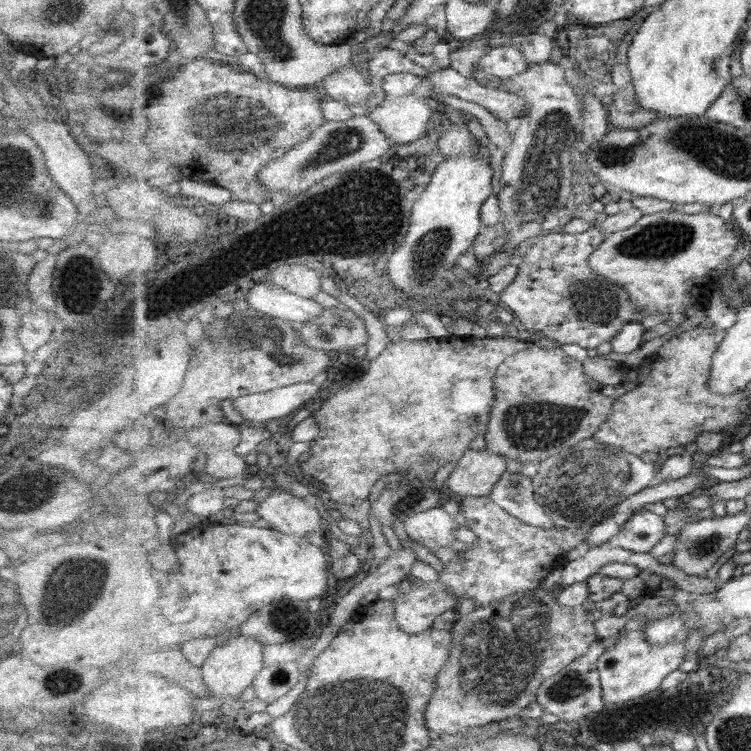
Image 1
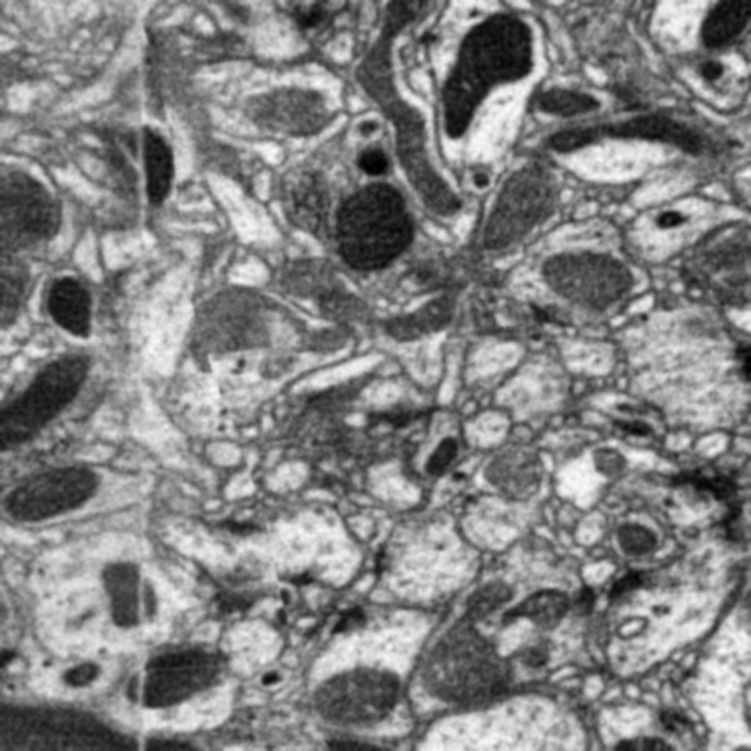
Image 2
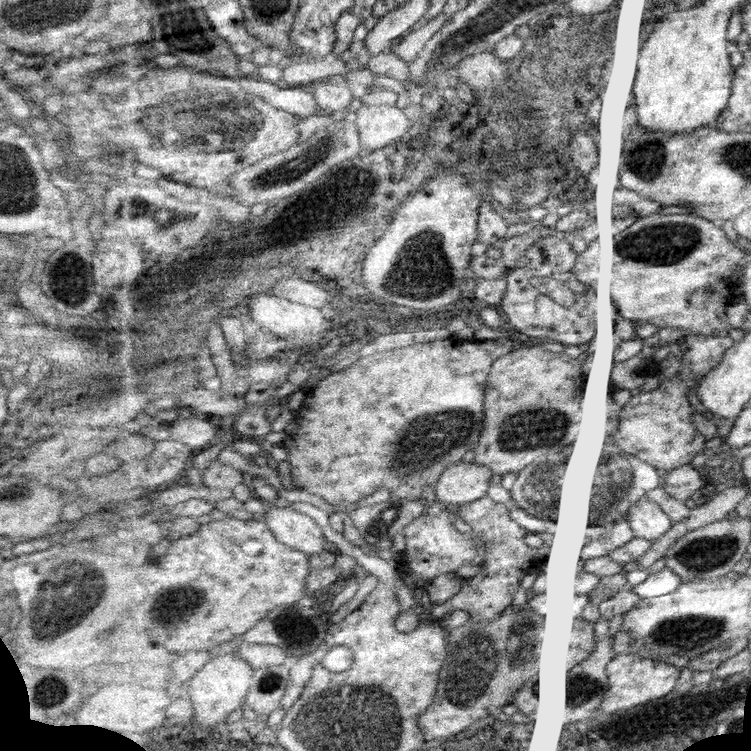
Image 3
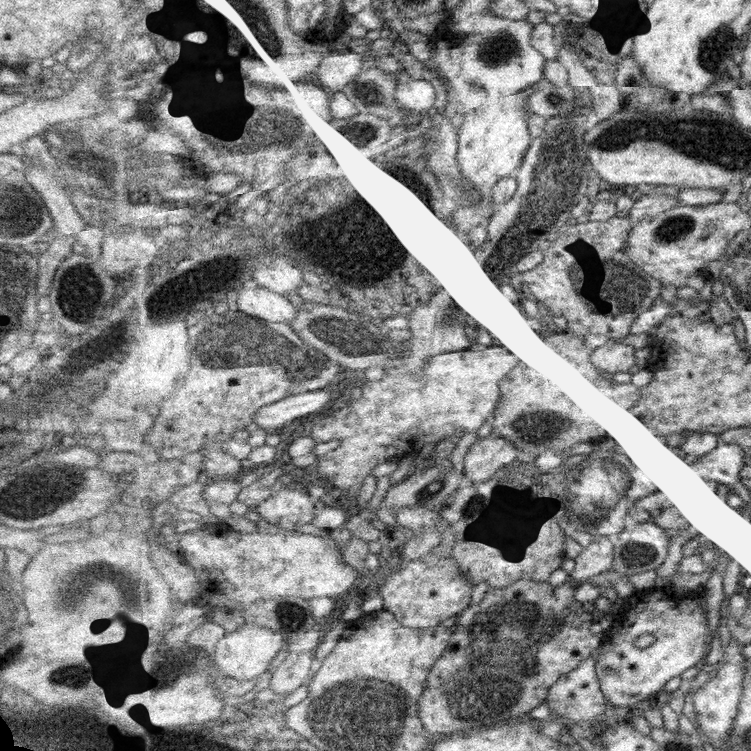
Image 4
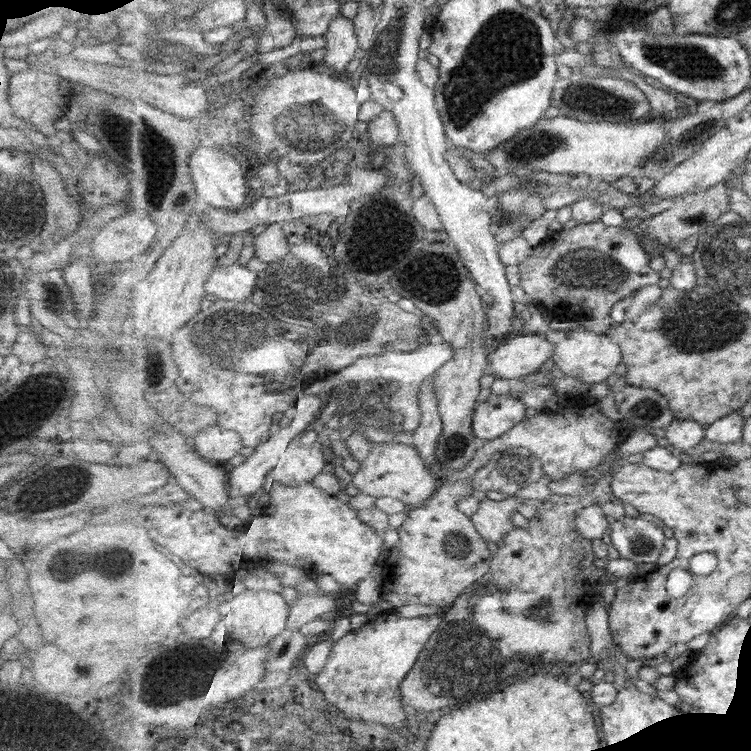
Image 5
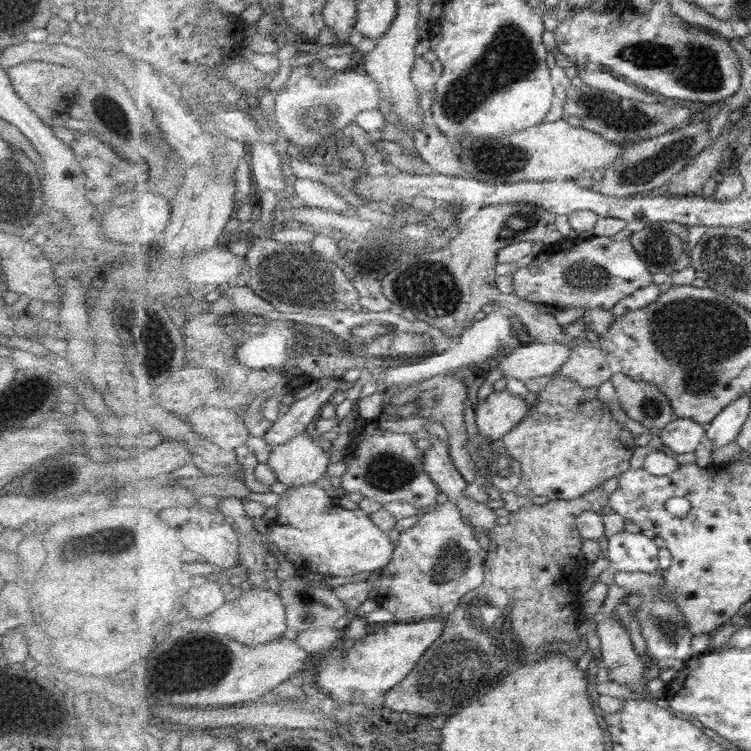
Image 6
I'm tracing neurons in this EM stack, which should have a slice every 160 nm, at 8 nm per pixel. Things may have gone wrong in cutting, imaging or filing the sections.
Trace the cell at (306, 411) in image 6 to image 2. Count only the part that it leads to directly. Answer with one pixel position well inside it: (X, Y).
(245, 484)

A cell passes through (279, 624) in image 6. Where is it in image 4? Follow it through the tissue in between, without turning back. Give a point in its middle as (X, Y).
(246, 654)

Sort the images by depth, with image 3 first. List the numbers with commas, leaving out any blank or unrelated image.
3, 1, 4, 2, 5, 6

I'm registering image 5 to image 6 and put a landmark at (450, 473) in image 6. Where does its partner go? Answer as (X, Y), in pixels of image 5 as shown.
(452, 464)

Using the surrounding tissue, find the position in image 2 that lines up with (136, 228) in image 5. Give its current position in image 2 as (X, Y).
(140, 228)

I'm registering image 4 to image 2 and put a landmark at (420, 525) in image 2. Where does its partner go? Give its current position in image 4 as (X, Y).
(427, 537)

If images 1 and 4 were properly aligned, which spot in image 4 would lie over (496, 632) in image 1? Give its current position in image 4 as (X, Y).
(496, 640)

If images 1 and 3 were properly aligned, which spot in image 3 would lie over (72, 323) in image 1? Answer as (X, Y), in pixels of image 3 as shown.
(59, 321)

